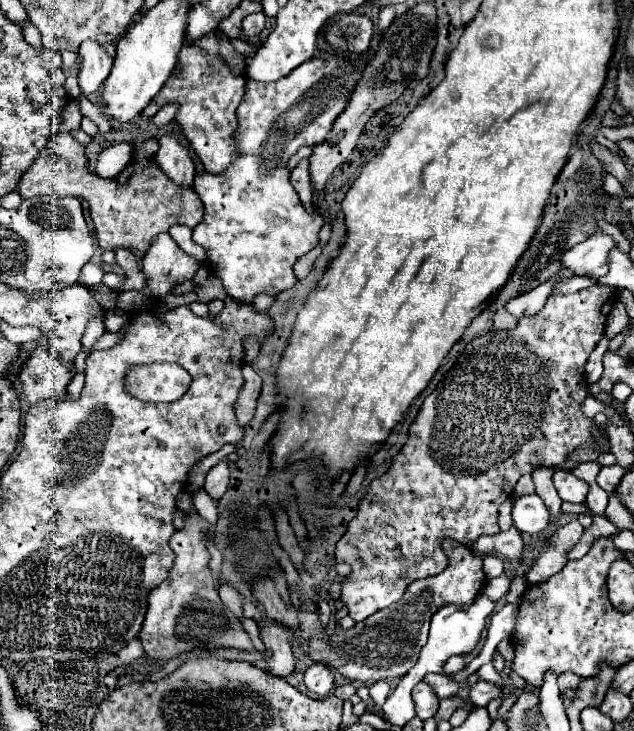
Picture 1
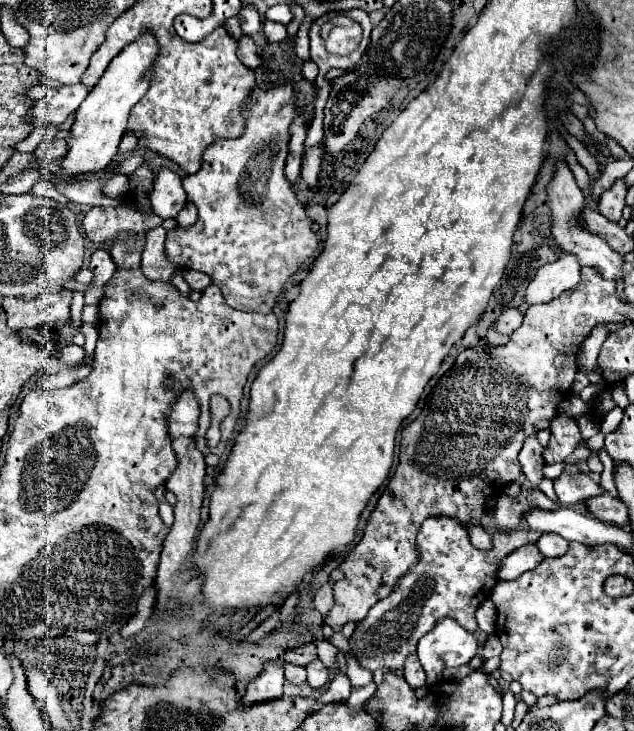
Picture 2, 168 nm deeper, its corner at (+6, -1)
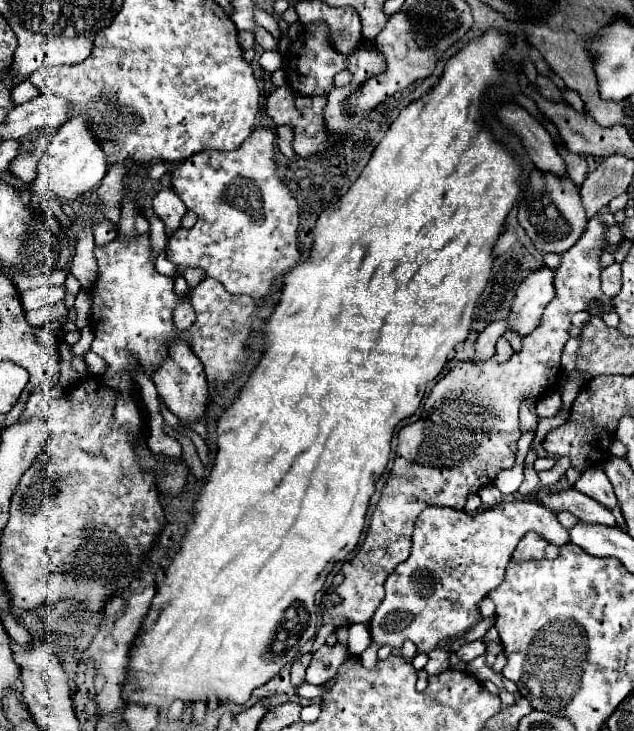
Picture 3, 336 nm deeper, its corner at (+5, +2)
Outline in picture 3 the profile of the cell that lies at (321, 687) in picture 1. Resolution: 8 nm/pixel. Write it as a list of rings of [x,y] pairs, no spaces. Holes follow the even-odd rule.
[[[323,645],[321,649],[317,649],[313,653],[313,659],[307,667],[307,683],[321,685],[321,683],[329,681],[339,671],[343,661],[345,661],[345,647],[343,645],[335,645],[335,647]]]

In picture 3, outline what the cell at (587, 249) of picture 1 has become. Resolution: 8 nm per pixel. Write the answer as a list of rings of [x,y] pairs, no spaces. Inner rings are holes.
[[[541,267],[533,271],[519,285],[511,307],[511,317],[507,321],[509,321],[509,327],[519,331],[521,337],[531,333],[539,325],[547,303],[553,299],[555,295],[553,277],[555,277],[555,269]]]

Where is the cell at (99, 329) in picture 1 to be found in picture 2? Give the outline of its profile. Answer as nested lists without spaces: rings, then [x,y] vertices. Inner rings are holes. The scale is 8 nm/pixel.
[[[74,292],[72,296],[72,326],[74,328],[80,328],[82,326],[82,320],[80,320],[80,314],[82,314],[82,308],[84,308],[84,294],[82,292]]]

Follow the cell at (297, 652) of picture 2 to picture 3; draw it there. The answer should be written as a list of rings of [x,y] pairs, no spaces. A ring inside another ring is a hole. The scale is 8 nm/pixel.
[[[303,657],[293,663],[293,667],[291,667],[291,683],[293,683],[293,687],[297,687],[297,685],[301,685],[305,681],[305,667],[307,667],[307,663],[309,661],[303,661]]]

